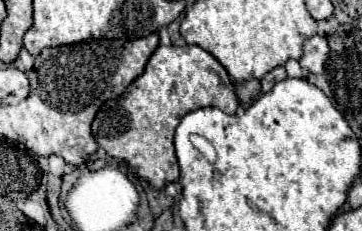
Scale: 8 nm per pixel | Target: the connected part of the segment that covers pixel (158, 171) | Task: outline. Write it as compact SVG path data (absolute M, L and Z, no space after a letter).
M158 46L148 58L144 72L116 100L108 100L92 122L92 134L108 156L124 160L140 178L154 188L176 182L180 168L174 154L174 130L182 116L192 110L216 106L236 114L234 84L224 66L200 46Z

